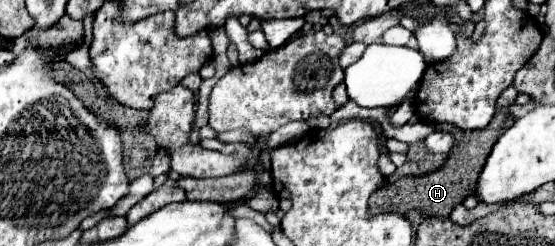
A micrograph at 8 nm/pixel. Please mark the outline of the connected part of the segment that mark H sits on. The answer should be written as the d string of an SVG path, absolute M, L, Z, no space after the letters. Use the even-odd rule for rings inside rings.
M500 107L496 111L496 115L492 117L490 125L482 131L462 131L462 129L456 129L452 125L438 125L438 129L442 131L448 131L448 133L454 133L454 149L450 149L448 153L448 159L444 161L444 165L436 171L430 171L426 175L420 175L420 177L398 177L398 181L378 189L368 205L370 205L370 213L376 215L376 213L386 213L386 211L398 211L398 213L408 213L410 209L418 209L426 215L438 215L438 217L448 217L450 211L464 201L464 197L468 195L474 195L476 191L476 181L478 181L478 175L494 147L494 143L498 141L498 137L504 133L504 129L508 129L510 125L514 123L514 117L510 115L508 107Z

